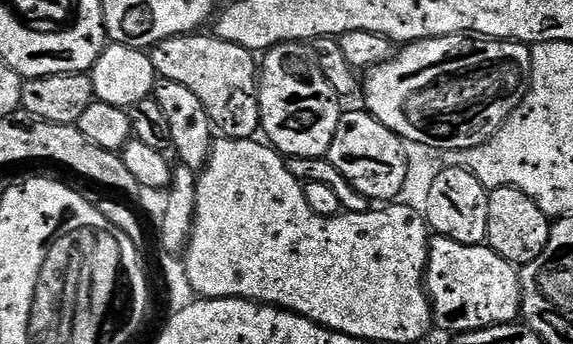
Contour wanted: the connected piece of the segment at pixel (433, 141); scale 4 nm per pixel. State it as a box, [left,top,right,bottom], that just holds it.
[363,34,533,152]

